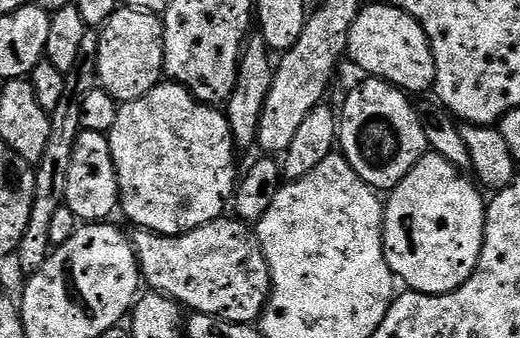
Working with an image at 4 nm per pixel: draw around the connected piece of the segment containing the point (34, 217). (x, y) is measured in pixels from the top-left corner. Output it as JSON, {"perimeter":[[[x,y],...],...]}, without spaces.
{"perimeter":[[[85,29],[82,36],[82,44],[78,51],[78,57],[74,60],[74,68],[64,76],[66,89],[62,92],[62,100],[58,100],[58,108],[54,108],[50,124],[50,140],[46,140],[46,152],[42,152],[42,160],[35,163],[36,171],[34,205],[31,208],[31,216],[28,226],[19,242],[16,253],[24,275],[31,276],[45,265],[52,245],[50,242],[51,219],[58,207],[64,203],[66,192],[66,176],[70,176],[70,156],[74,156],[74,144],[78,140],[82,125],[81,118],[84,115],[84,102],[89,95],[97,89],[98,79],[98,44],[100,35],[95,29]]]}

